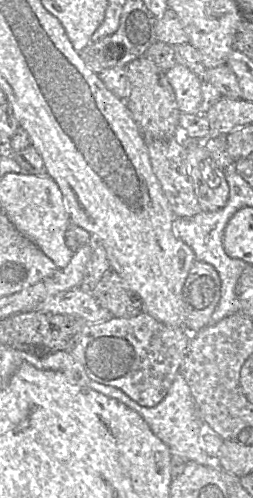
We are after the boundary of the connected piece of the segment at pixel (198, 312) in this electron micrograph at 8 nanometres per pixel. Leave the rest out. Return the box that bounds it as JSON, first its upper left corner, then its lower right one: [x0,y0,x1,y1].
[181,261,221,334]

